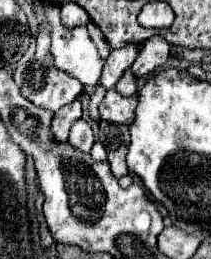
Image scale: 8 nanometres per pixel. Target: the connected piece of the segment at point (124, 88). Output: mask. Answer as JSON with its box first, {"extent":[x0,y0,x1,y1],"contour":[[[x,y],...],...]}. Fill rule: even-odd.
{"extent":[117,70,137,97],"contour":[[[125,70],[125,74],[119,78],[119,82],[117,82],[117,92],[121,94],[121,96],[129,97],[131,94],[135,94],[137,92],[137,84],[135,84],[135,78],[133,78],[133,74],[131,74],[131,70]]]}

